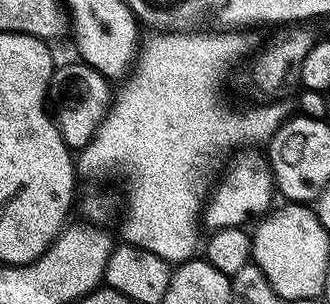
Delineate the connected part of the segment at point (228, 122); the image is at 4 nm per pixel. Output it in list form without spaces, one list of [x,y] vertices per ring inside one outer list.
[[[220,28],[215,31],[217,34],[196,34],[200,32],[152,32],[141,41],[138,53],[130,73],[123,79],[124,82],[117,92],[116,98],[111,99],[108,114],[102,120],[102,124],[94,132],[94,136],[85,144],[84,149],[78,154],[78,170],[84,174],[121,174],[124,177],[124,186],[128,189],[128,195],[124,198],[124,223],[120,230],[124,233],[123,241],[140,249],[148,249],[150,252],[161,257],[169,264],[187,262],[189,258],[197,253],[196,237],[202,231],[202,211],[210,197],[210,191],[214,186],[214,178],[211,174],[214,164],[218,158],[227,159],[233,152],[241,148],[256,148],[261,144],[267,144],[274,136],[276,129],[286,121],[283,101],[268,100],[265,106],[248,106],[245,110],[235,110],[230,103],[224,99],[224,81],[232,70],[232,65],[251,48],[252,42],[247,38],[247,33],[236,28]]]

